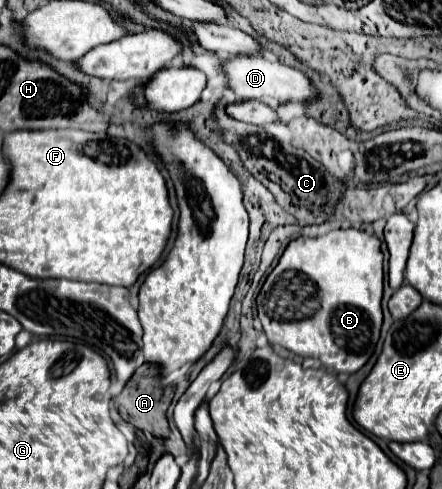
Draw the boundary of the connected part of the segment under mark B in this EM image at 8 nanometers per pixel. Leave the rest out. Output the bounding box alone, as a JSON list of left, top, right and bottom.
[257,229,383,377]

